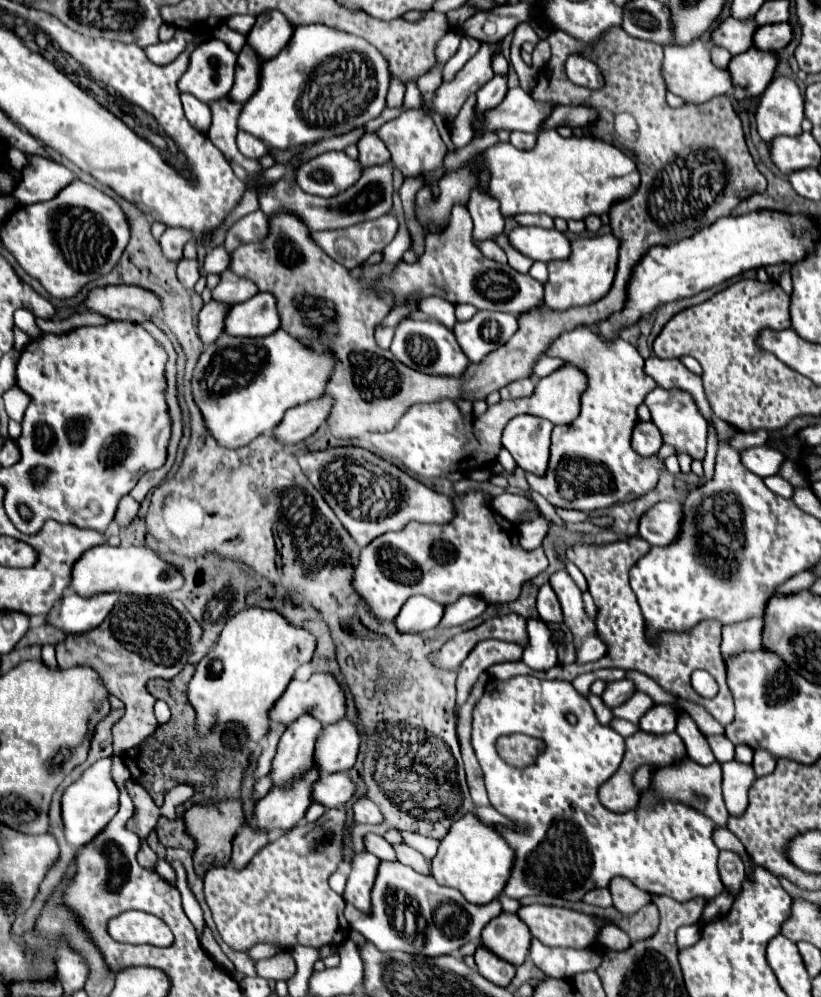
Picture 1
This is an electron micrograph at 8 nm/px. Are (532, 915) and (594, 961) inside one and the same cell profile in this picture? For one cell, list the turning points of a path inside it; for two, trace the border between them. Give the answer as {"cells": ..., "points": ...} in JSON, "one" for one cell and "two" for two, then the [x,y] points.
{"cells":"two","points":[[533,937],[538,938],[538,940],[540,940],[542,944],[551,947],[577,949],[595,947]]}

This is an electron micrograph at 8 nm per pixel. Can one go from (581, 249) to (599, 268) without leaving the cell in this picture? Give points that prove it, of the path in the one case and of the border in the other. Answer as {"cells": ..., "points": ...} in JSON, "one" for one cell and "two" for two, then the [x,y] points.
{"cells":"one","points":[[582,269]]}

